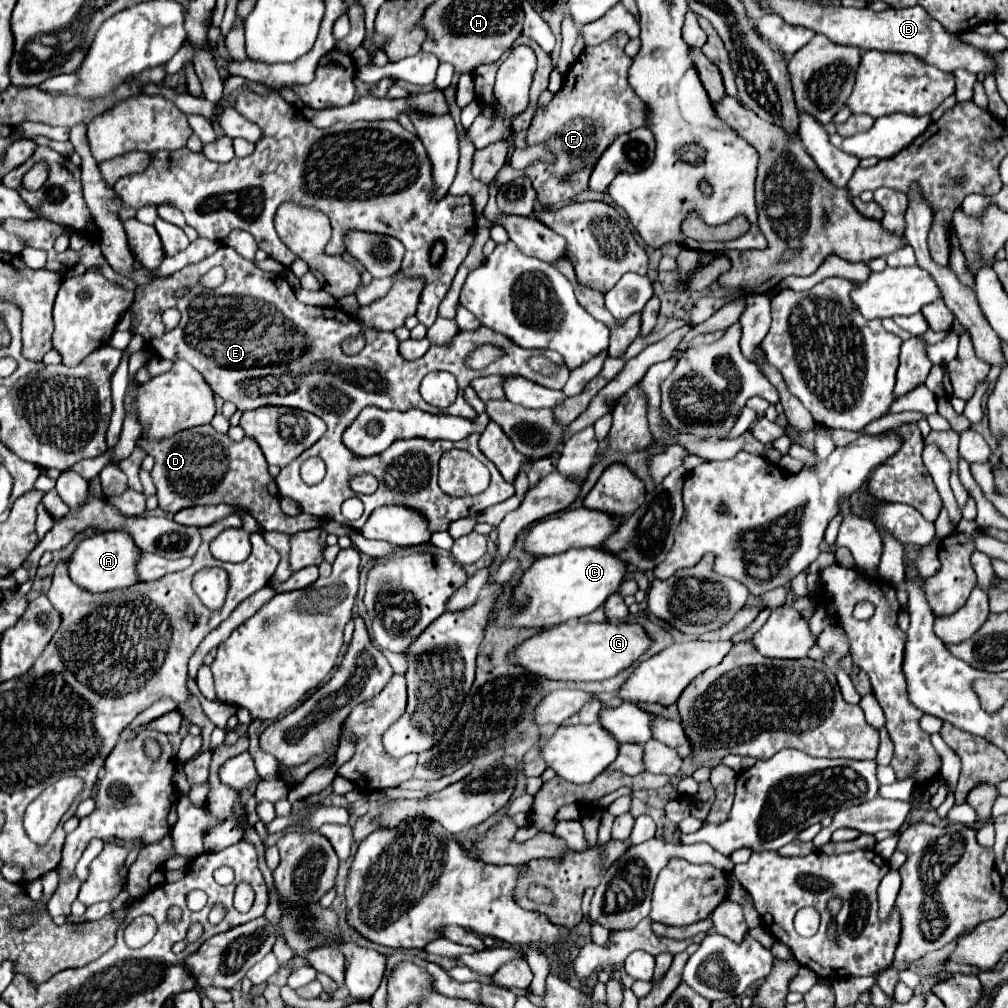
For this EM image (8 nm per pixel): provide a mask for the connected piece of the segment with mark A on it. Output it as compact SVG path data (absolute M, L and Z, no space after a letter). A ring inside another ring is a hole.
M107 531L99 535L91 535L79 543L69 561L69 575L79 587L87 587L93 593L113 591L121 587L131 587L139 581L137 563L141 557L141 549L135 545L127 531Z

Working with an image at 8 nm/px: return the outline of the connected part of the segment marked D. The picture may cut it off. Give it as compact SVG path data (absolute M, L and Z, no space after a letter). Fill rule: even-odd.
M199 425L165 439L139 439L137 445L155 459L151 477L157 487L159 507L165 513L177 513L195 505L227 503L247 507L263 531L295 535L321 527L321 519L313 515L299 513L297 517L289 517L281 511L275 479L269 475L265 455L253 437L243 437L241 443L235 443L229 435L215 431L211 425Z

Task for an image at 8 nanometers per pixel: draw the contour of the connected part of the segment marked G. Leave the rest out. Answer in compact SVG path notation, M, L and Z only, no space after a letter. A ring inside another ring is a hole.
M563 623L515 647L511 653L511 663L547 679L605 681L631 667L651 645L653 639L639 623Z

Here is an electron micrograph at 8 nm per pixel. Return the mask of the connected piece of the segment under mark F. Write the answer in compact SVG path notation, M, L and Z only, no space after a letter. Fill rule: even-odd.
M617 33L613 39L607 39L601 45L583 49L579 59L567 71L563 87L547 105L537 103L533 123L527 131L527 145L549 147L553 163L535 161L525 167L523 173L505 165L493 179L497 187L513 181L513 177L525 175L531 179L537 197L545 207L553 207L559 201L571 201L575 195L589 189L589 175L605 149L619 135L645 125L645 105L627 83L627 69L631 65L631 57L627 57L623 51L627 41L627 35Z

